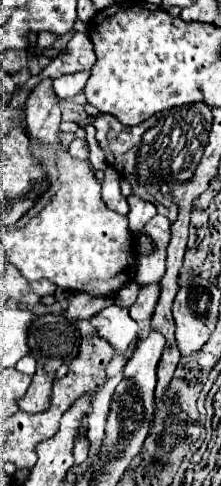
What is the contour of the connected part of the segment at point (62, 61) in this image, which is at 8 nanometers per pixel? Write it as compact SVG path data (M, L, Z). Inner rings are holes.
M76 32L72 36L72 40L68 42L66 50L62 50L56 58L52 58L52 62L48 64L48 68L42 70L40 76L32 76L26 82L26 90L32 90L42 78L58 78L62 74L68 72L78 72L78 70L90 70L90 66L94 64L94 50L92 50L92 42L88 42L88 34L86 32Z

